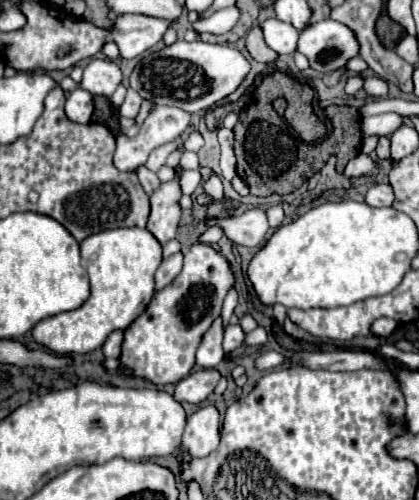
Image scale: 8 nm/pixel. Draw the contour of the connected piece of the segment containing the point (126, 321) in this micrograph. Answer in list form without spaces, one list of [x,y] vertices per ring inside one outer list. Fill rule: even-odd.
[[[145,228],[103,230],[103,232],[87,236],[79,246],[81,246],[81,258],[83,258],[87,272],[89,272],[89,278],[91,278],[89,298],[77,310],[69,310],[69,312],[61,312],[61,314],[43,318],[33,328],[33,338],[39,344],[43,344],[47,350],[51,350],[53,354],[61,354],[61,356],[65,356],[65,354],[85,354],[85,352],[91,352],[91,350],[103,346],[103,342],[107,340],[107,336],[113,330],[117,330],[117,328],[125,330],[139,314],[143,314],[145,306],[151,302],[151,296],[153,296],[153,286],[155,286],[153,274],[161,264],[161,244]]]

